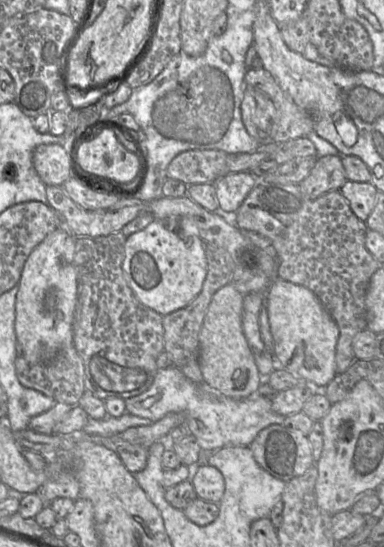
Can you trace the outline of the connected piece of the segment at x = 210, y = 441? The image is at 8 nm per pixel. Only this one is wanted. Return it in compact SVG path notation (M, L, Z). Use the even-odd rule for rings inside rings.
M171 366L166 369L158 369L151 387L138 396L126 399L125 404L127 413L150 419L152 422L162 419L171 412L184 414L186 417L184 424L197 439L201 449L215 452L224 447L249 447L261 430L273 424L282 425L286 416L273 410L271 398L254 393L246 399L233 399L212 388L205 381L193 382L179 368Z

